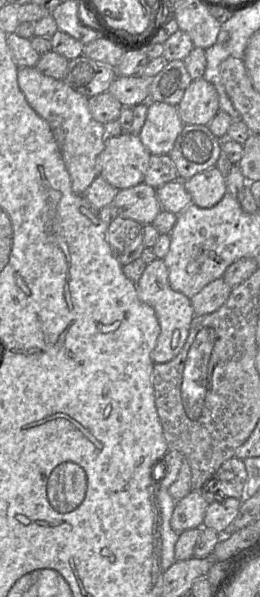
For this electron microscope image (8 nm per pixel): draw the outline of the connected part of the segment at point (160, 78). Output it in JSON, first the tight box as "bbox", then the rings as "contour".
{"bbox":[148,60,192,106],"contour":[[[173,60],[150,80],[148,102],[177,106],[192,81],[184,61]]]}

